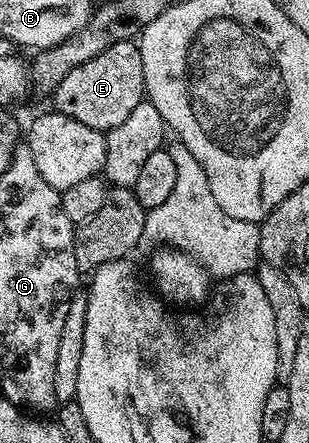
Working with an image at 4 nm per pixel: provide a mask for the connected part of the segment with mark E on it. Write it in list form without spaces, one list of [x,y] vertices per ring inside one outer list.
[[[135,41],[114,44],[106,48],[106,52],[94,56],[94,60],[78,64],[78,68],[58,84],[54,95],[55,109],[59,113],[101,132],[118,128],[118,124],[122,124],[122,120],[126,120],[126,116],[130,116],[145,98],[142,56]]]

